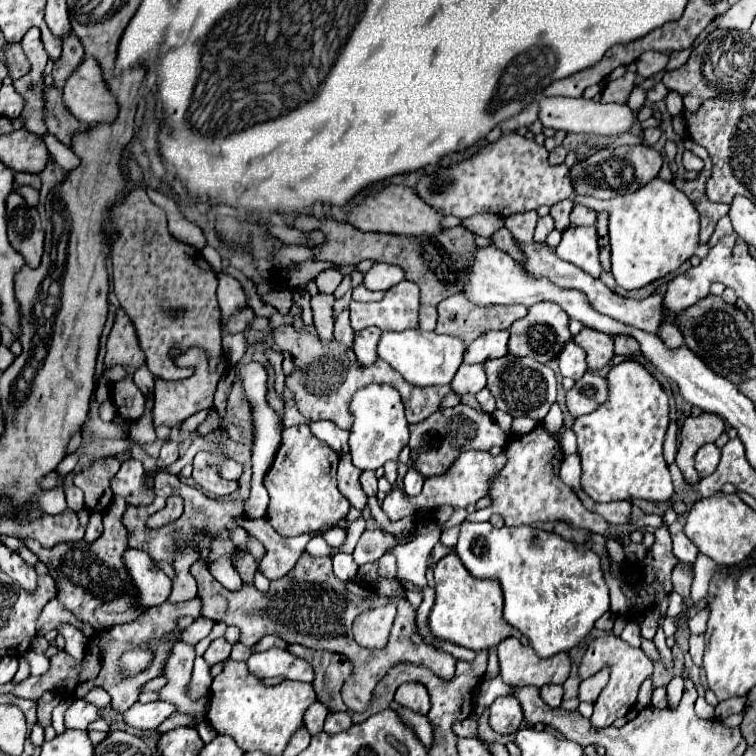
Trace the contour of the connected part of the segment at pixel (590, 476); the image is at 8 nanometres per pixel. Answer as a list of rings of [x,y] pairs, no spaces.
[[[623,362],[607,374],[609,384],[609,400],[599,410],[579,416],[573,424],[573,432],[577,434],[579,456],[583,466],[581,486],[585,494],[589,494],[595,502],[611,502],[611,500],[627,500],[641,498],[651,502],[665,502],[673,496],[673,484],[669,476],[667,462],[663,458],[663,438],[669,426],[669,402],[661,384],[637,362]]]

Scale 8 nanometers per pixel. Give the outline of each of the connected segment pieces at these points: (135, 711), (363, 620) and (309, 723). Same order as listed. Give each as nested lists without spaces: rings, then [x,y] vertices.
[[[161,700],[149,704],[135,702],[129,710],[125,710],[125,722],[139,730],[155,730],[173,712],[177,712],[177,708],[169,702],[161,702]]]
[[[393,602],[377,610],[359,614],[359,618],[355,618],[353,622],[355,642],[365,648],[383,648],[387,644],[387,636],[393,626],[393,618],[395,618]]]
[[[315,702],[313,706],[307,708],[307,712],[305,712],[305,728],[309,730],[309,734],[323,732],[323,722],[325,722],[327,714],[329,714],[329,710],[321,702]]]

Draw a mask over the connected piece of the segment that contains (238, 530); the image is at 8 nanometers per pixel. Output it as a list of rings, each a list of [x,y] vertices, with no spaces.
[[[235,527],[230,532],[230,539],[239,550],[246,550],[248,533],[241,527]]]

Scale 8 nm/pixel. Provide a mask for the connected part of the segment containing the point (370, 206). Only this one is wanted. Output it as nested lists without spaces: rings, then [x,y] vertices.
[[[387,186],[385,190],[377,192],[375,196],[367,198],[361,206],[351,210],[349,222],[365,232],[389,232],[389,234],[403,234],[403,236],[423,236],[423,234],[441,234],[445,214],[439,214],[433,206],[427,206],[427,202],[421,202],[421,198],[415,194],[413,188],[407,186]]]

